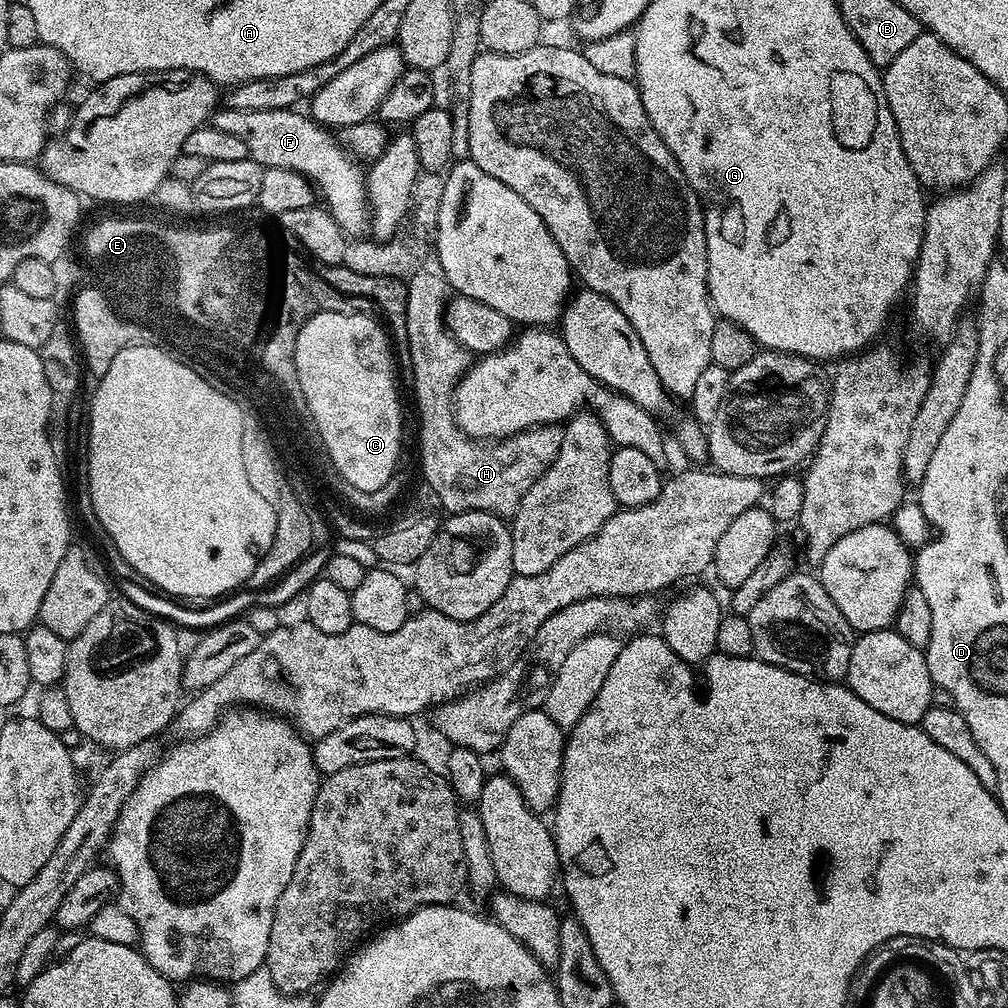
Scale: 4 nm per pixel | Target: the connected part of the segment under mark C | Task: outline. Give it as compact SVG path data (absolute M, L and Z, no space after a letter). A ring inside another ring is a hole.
M316 310L298 331L294 362L306 406L322 418L324 437L333 447L340 469L360 488L380 488L393 479L392 467L400 460L400 396L396 393L398 372L385 325L362 312L330 313Z

